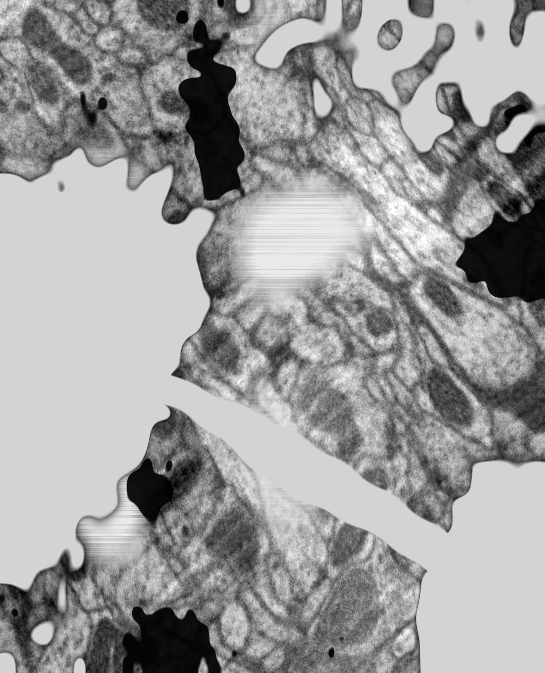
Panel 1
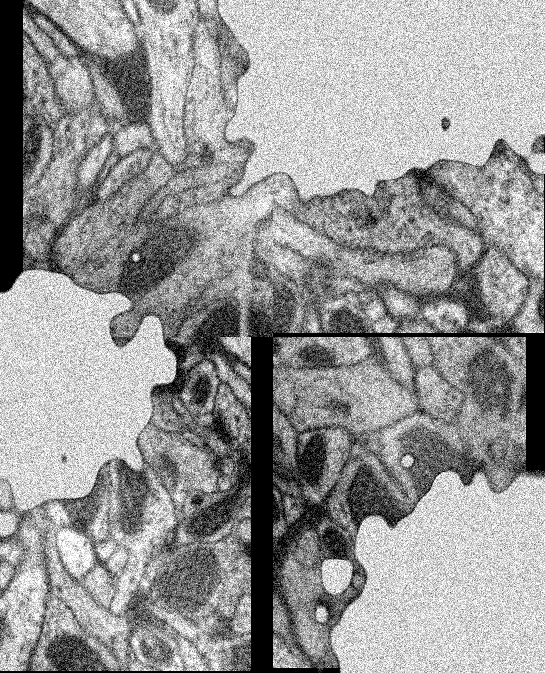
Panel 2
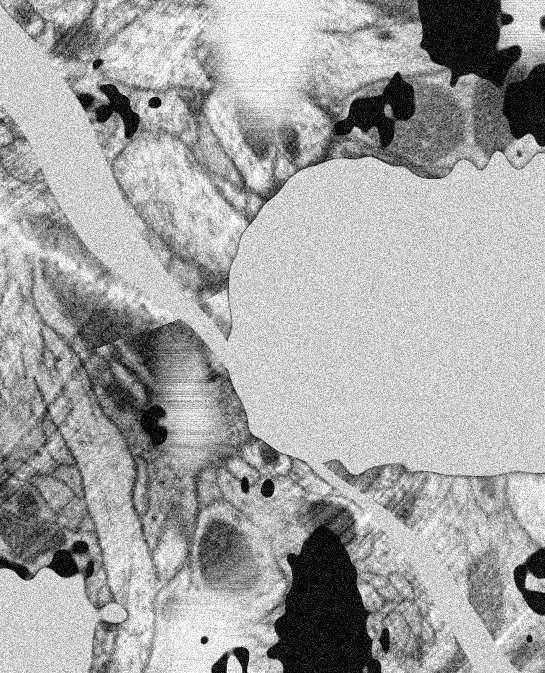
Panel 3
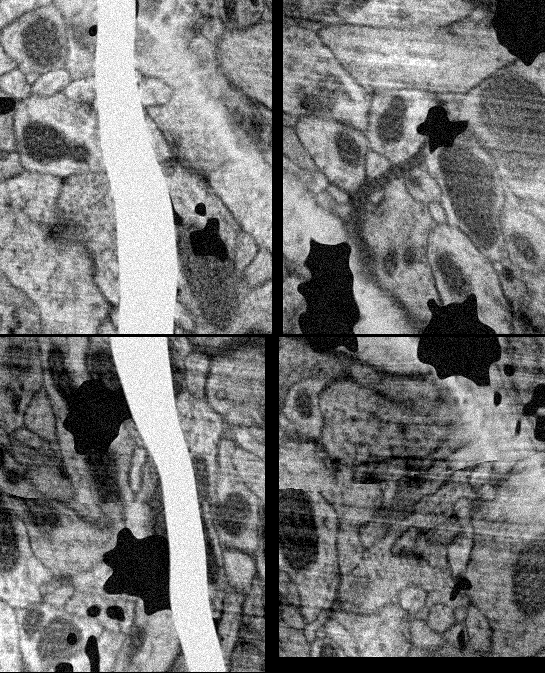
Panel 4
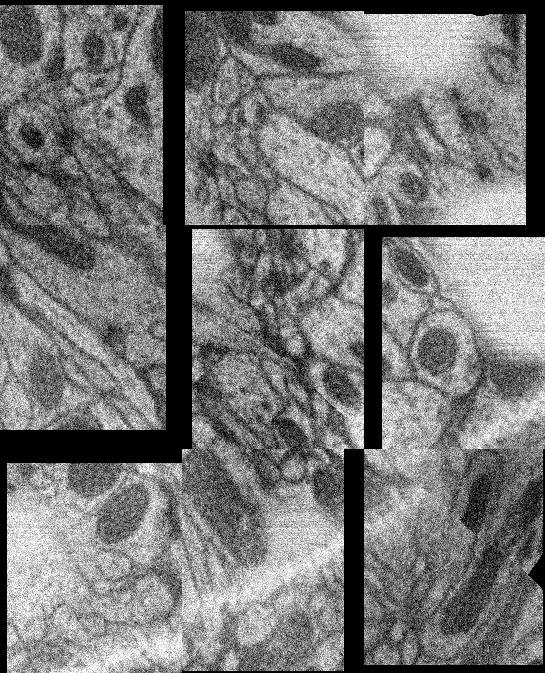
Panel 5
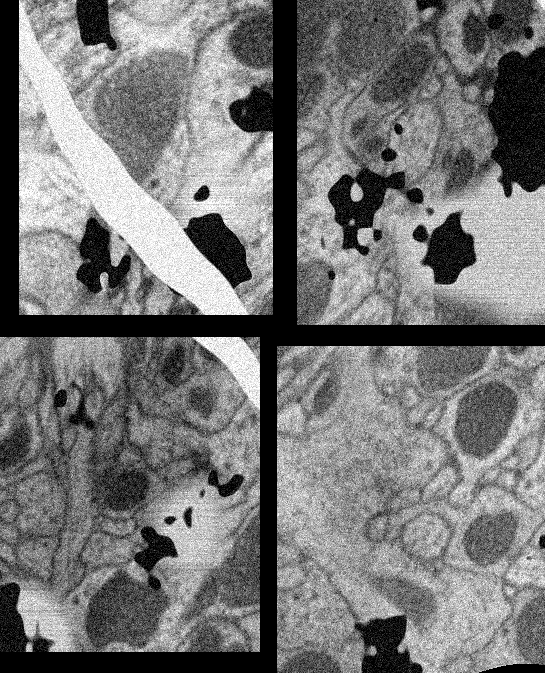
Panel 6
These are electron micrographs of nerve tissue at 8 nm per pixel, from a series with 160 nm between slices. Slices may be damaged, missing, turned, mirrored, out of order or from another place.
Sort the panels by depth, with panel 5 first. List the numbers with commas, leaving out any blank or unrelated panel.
5, 1, 2, 4, 3, 6

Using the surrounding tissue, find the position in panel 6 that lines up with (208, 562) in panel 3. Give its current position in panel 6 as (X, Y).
(28, 443)

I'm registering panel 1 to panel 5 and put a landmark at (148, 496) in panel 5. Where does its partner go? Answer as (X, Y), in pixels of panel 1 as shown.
(214, 467)

